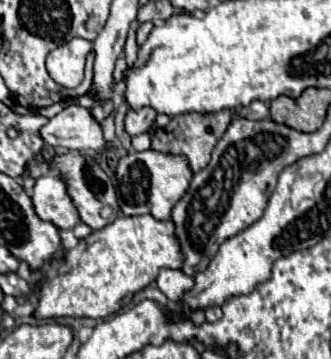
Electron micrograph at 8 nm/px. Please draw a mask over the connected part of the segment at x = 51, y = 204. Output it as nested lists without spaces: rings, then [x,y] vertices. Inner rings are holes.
[[[44,175],[36,179],[32,191],[32,203],[36,215],[42,221],[54,223],[58,229],[72,229],[80,219],[66,193],[64,181],[56,175]]]

